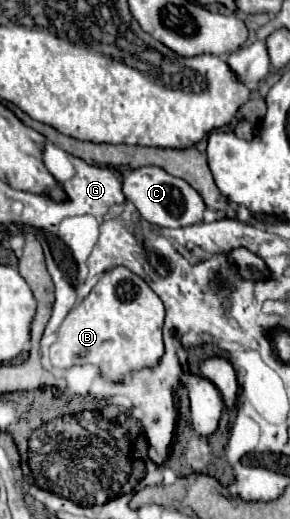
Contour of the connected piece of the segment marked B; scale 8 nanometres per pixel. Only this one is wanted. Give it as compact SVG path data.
M114 266L104 272L104 276L96 282L90 294L68 312L58 330L58 340L50 346L50 362L60 368L68 368L74 364L96 364L100 366L106 378L122 380L122 376L128 374L130 370L154 366L158 362L164 350L162 322L164 322L164 304L154 294L154 290L128 268Z

